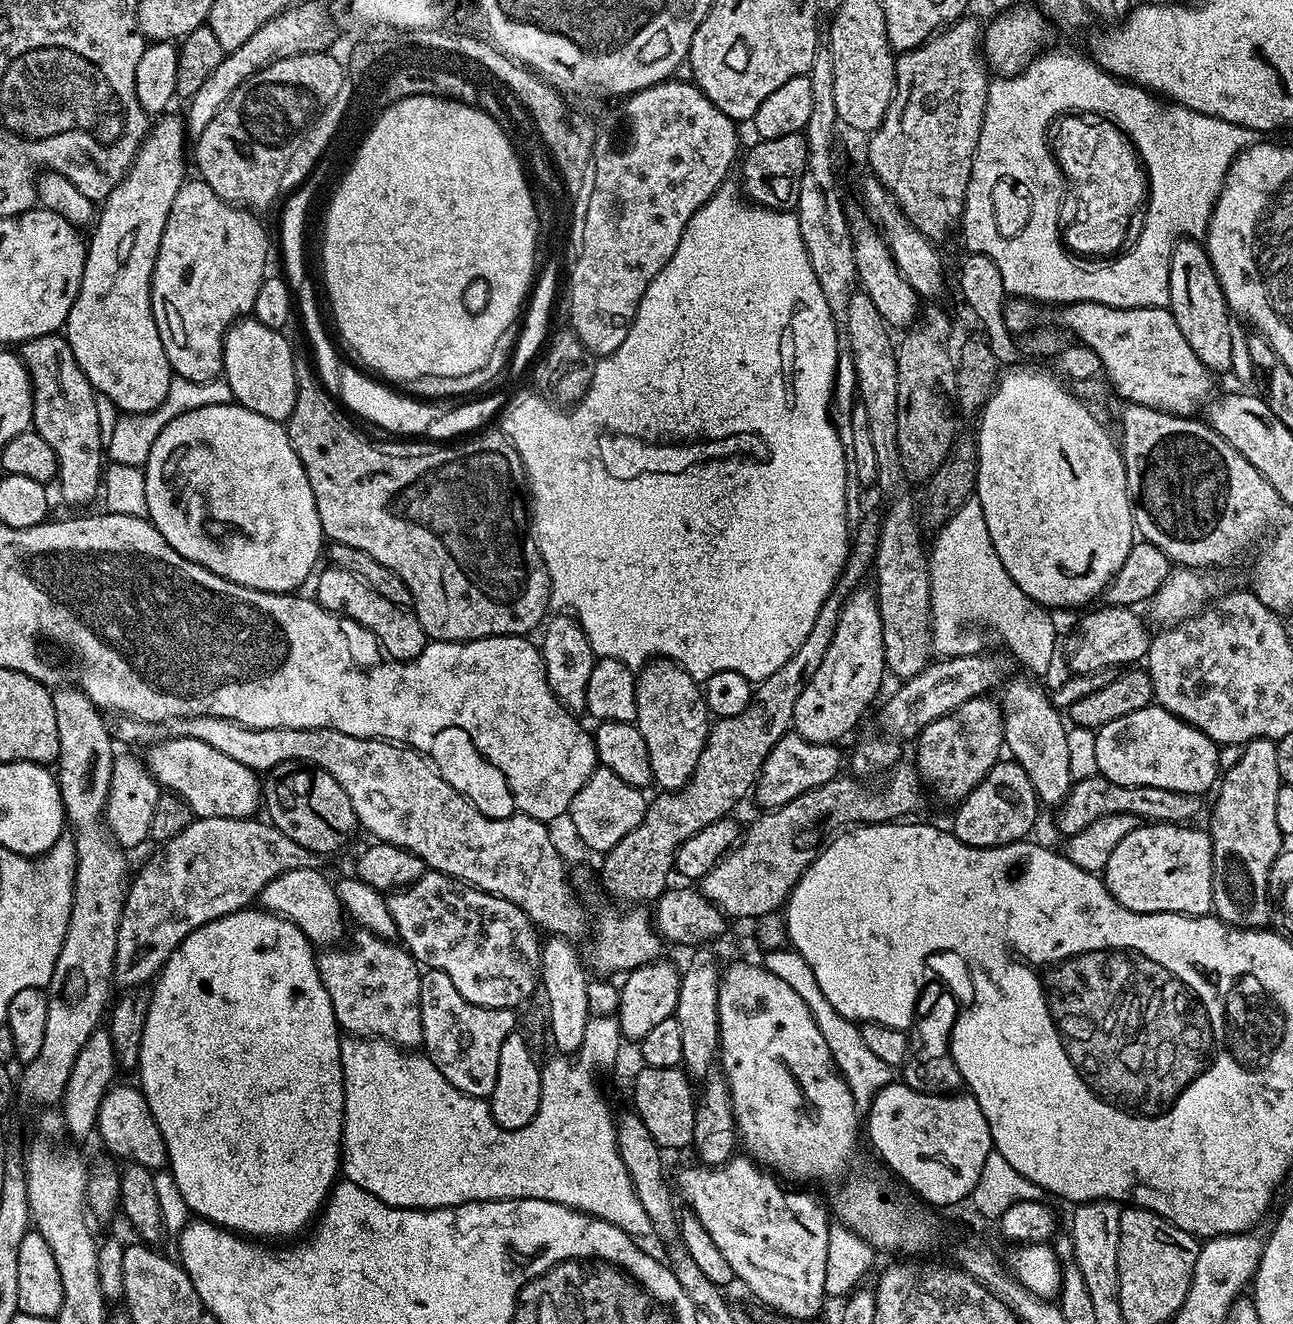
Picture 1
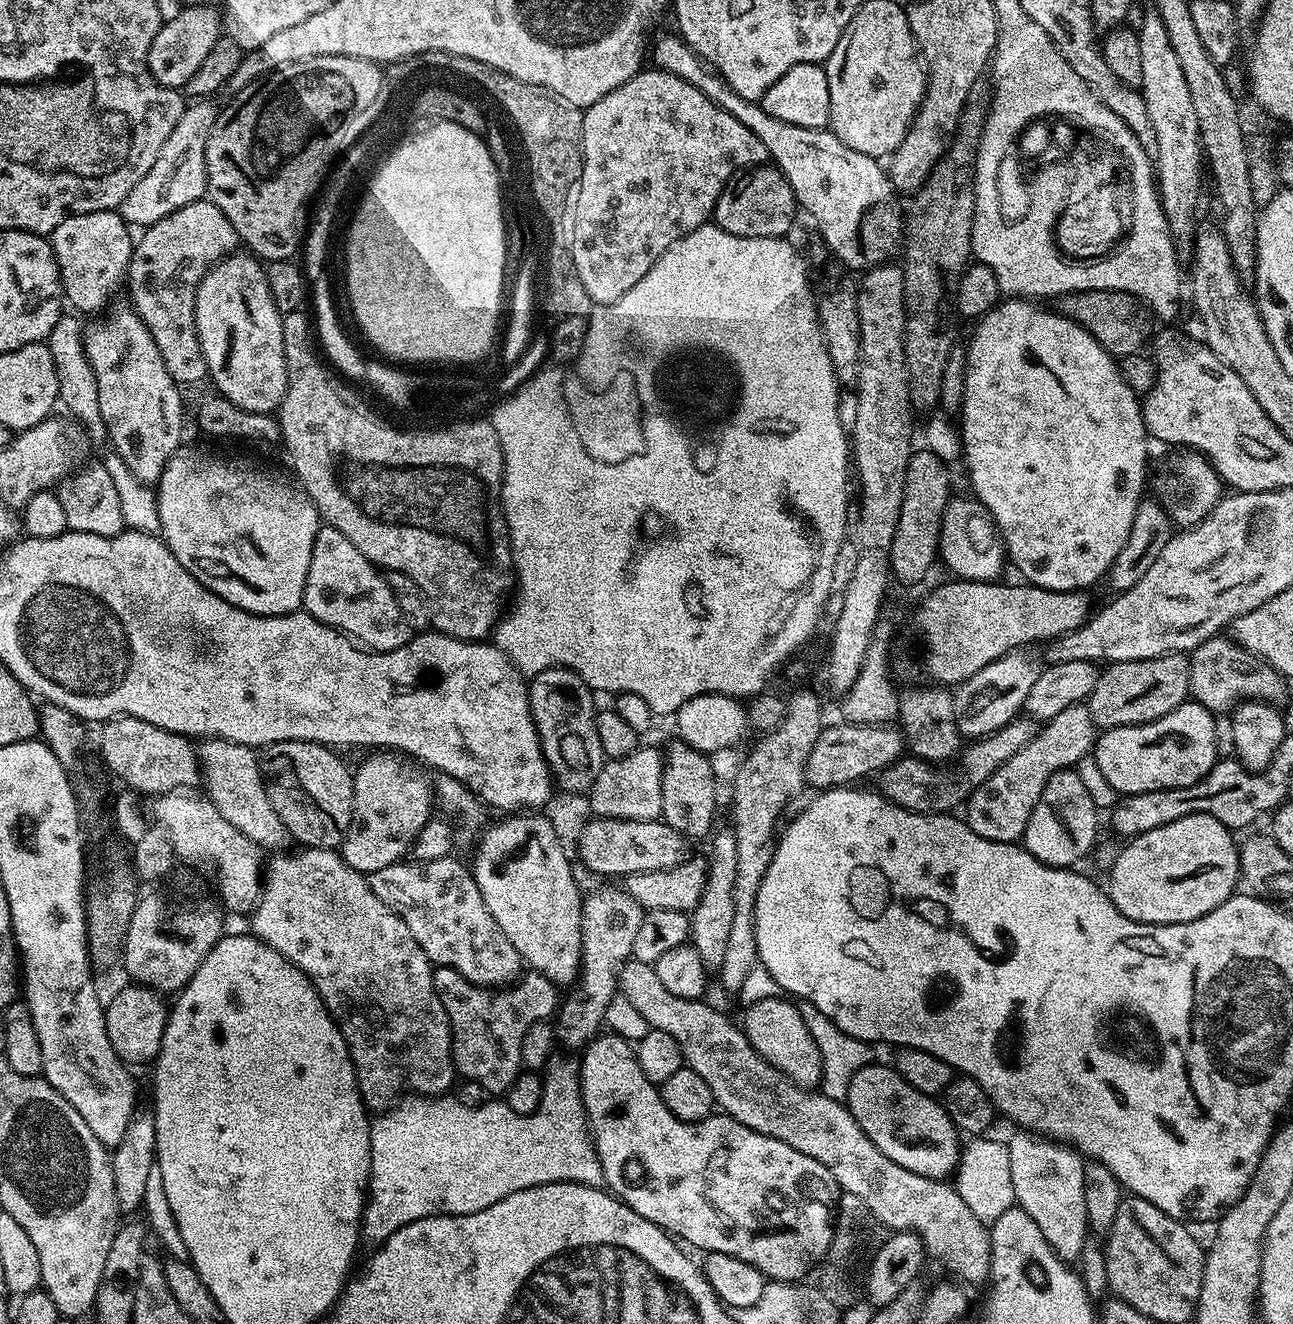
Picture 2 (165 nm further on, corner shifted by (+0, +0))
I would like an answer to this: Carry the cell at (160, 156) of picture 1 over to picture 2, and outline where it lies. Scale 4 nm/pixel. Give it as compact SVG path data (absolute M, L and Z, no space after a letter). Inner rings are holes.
M113 303L99 318L87 321L83 329L85 356L98 382L98 407L108 431L111 451L121 456L131 474L142 483L152 486L160 479L166 462L181 447L183 440L180 439L184 436L184 400L180 397L181 385L170 378L170 370L166 370L166 362L162 362L162 354L158 354L158 345L150 330L146 330L142 318L131 303L123 303Z

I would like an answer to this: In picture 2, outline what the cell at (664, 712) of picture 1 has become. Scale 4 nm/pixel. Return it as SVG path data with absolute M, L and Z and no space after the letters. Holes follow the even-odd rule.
M675 742L663 749L664 769L662 770L662 810L660 815L678 834L696 842L713 831L712 819L716 816L718 805L715 798L716 784L709 757L692 749L686 743Z

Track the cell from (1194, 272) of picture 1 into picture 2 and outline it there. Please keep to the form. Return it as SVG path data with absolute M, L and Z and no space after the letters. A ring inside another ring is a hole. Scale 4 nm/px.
M1155 10L1145 11L1138 35L1142 50L1142 86L1139 90L1146 102L1146 110L1150 113L1154 134L1158 137L1154 171L1160 189L1162 210L1168 223L1168 231L1176 242L1177 253L1188 258L1192 255L1192 246L1198 231L1196 203L1200 200L1200 168L1202 172L1198 118L1194 115L1190 86L1186 86L1178 54L1174 54L1170 34L1166 34L1166 26L1162 26L1162 18Z

